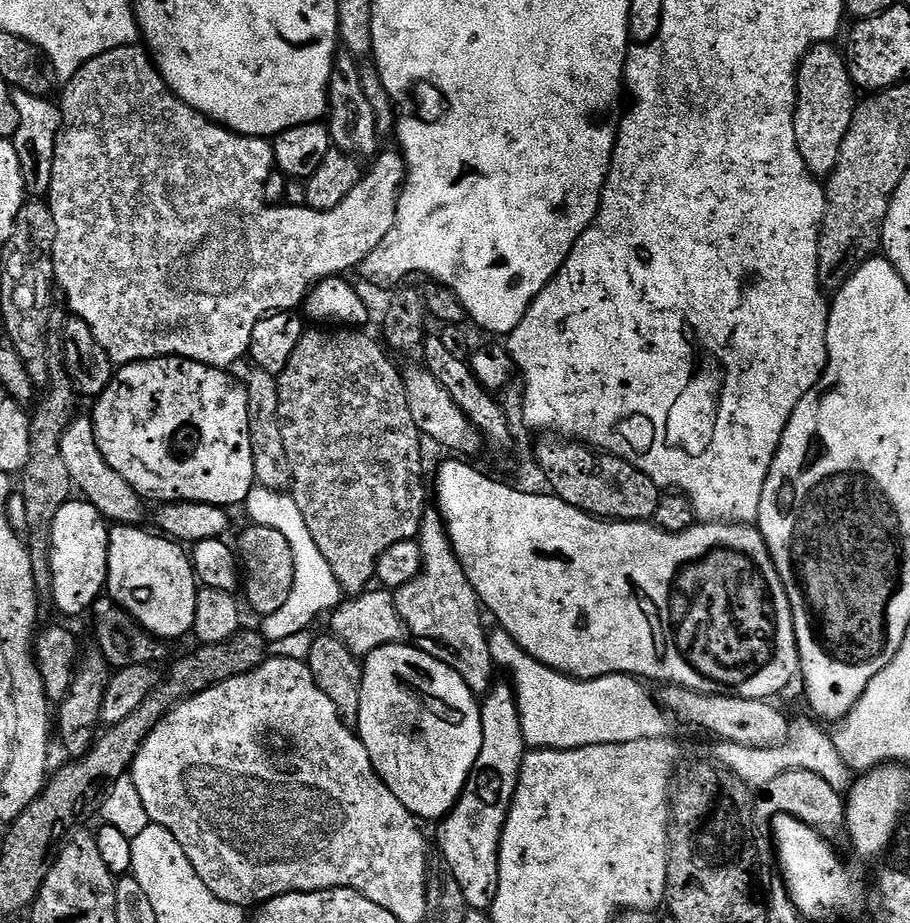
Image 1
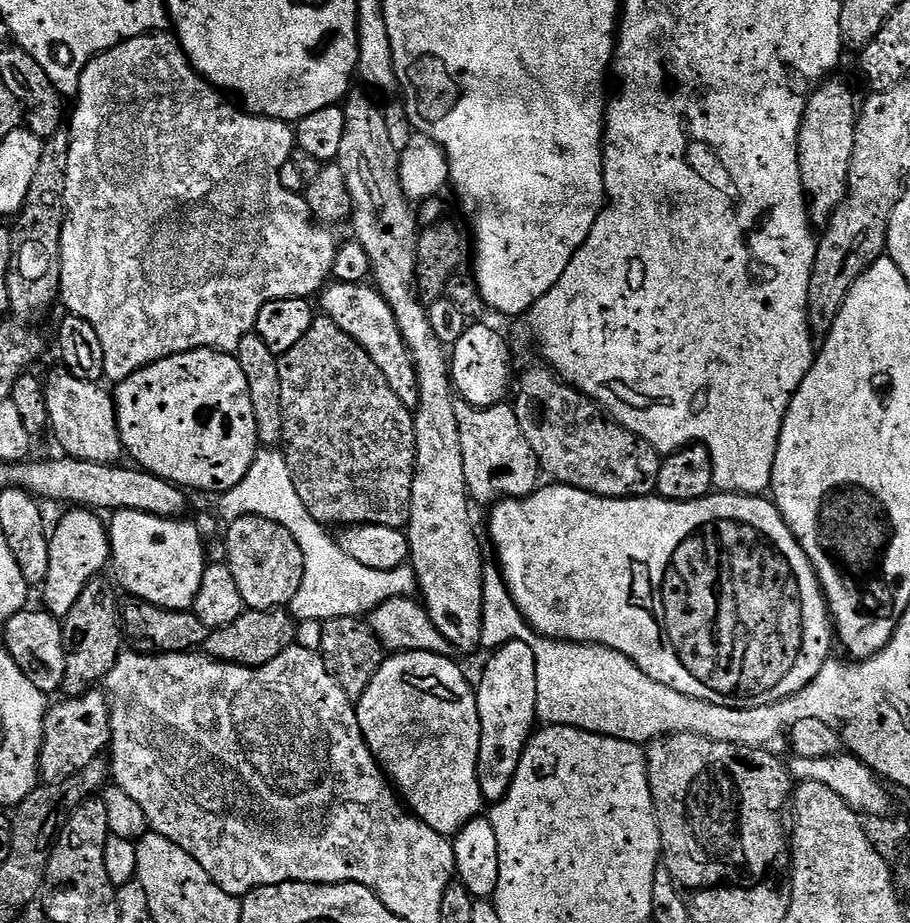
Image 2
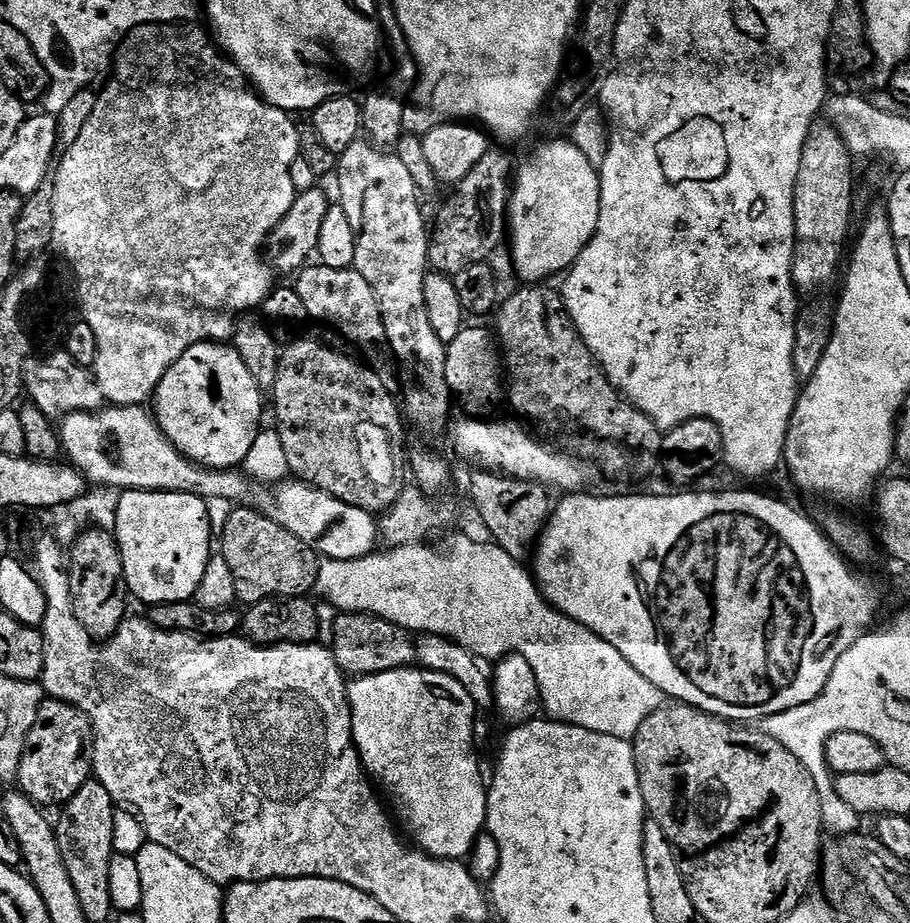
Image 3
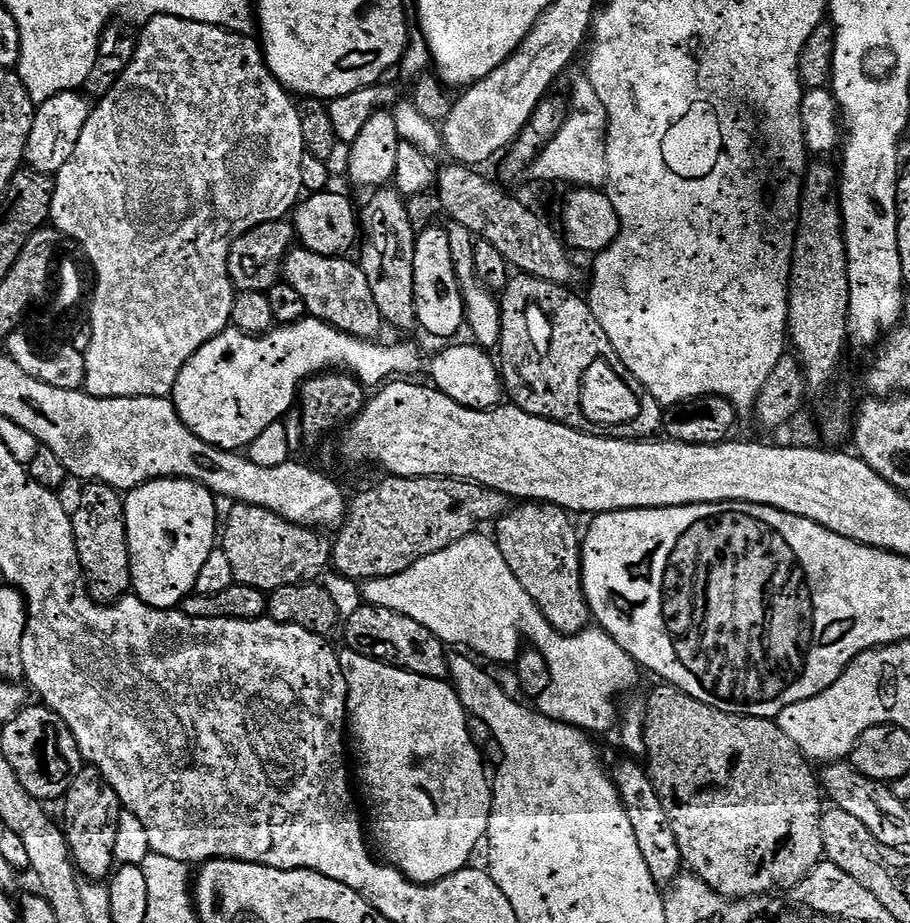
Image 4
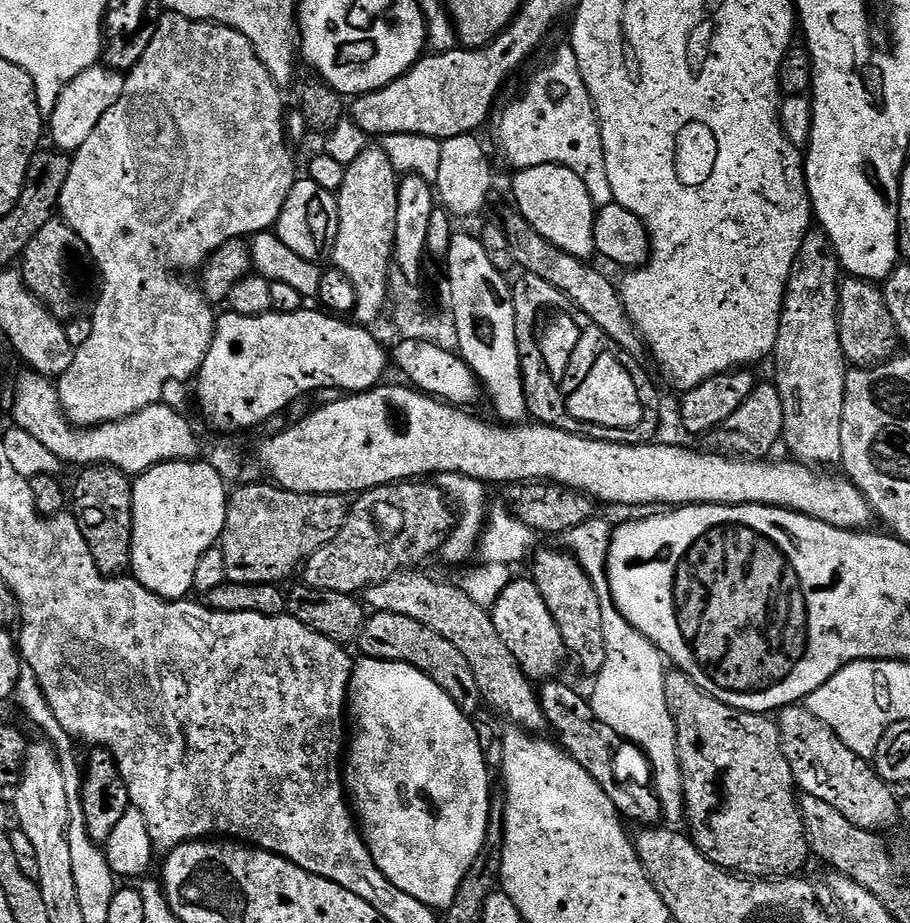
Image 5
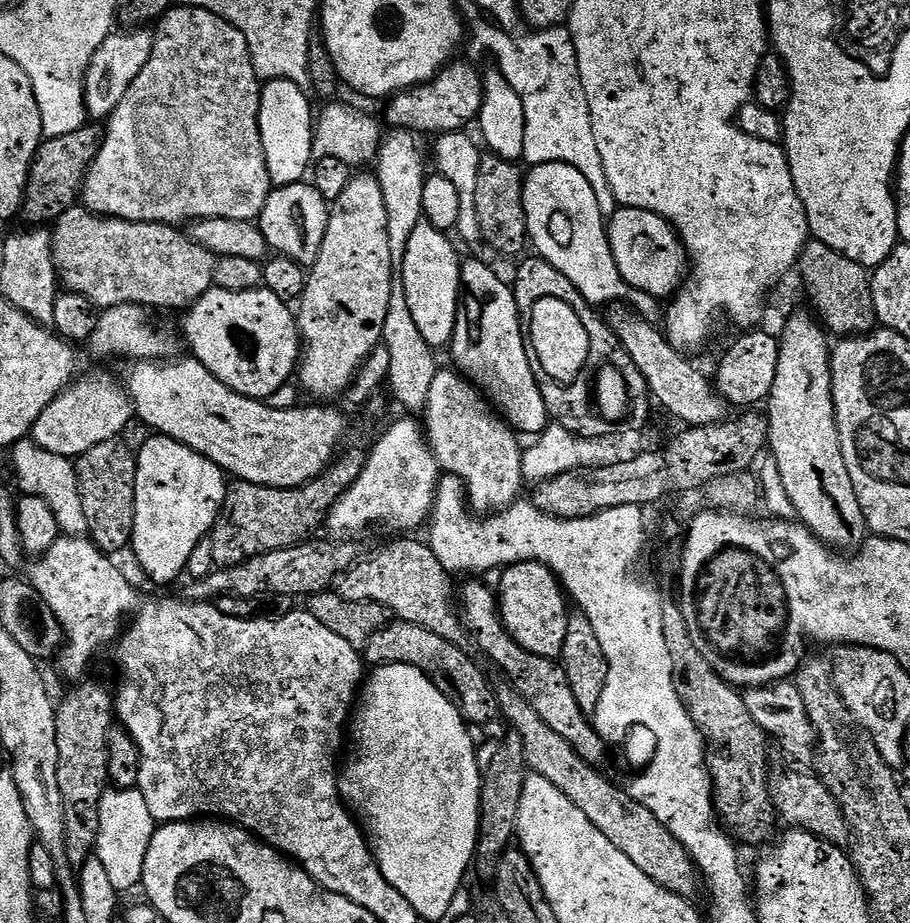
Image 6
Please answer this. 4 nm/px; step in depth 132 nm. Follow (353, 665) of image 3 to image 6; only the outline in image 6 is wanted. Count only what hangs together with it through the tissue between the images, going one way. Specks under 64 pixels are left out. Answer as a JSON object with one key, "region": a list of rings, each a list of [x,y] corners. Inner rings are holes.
{"region":[[[393,619],[385,624],[374,638],[362,649],[362,656],[369,665],[405,664],[422,670],[442,690],[444,697],[464,717],[469,725],[488,724],[497,719],[498,705],[493,685],[488,685],[484,672],[464,653],[465,649],[459,644],[451,644],[446,638],[438,638],[430,630],[422,626],[414,626],[405,620]]]}

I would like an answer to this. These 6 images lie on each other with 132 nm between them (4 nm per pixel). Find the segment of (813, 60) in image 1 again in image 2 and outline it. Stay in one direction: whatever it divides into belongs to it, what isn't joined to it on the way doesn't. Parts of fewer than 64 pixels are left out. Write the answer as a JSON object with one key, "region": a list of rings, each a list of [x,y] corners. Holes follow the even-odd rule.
{"region":[[[828,78],[812,89],[802,118],[798,138],[798,166],[802,174],[808,214],[816,226],[827,225],[834,210],[844,201],[848,192],[850,158],[854,158],[854,134],[858,115],[858,100],[837,78]]]}

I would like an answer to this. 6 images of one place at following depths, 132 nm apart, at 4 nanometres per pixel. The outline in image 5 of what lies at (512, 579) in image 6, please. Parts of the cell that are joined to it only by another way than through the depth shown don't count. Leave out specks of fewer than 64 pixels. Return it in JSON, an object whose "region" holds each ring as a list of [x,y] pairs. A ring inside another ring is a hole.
{"region":[[[530,578],[509,579],[490,611],[494,630],[498,630],[502,642],[506,642],[510,654],[514,654],[518,666],[522,666],[529,680],[547,682],[561,675],[560,667],[563,666],[564,659],[569,659],[570,653],[562,642],[562,634],[558,634],[558,626],[534,581]]]}

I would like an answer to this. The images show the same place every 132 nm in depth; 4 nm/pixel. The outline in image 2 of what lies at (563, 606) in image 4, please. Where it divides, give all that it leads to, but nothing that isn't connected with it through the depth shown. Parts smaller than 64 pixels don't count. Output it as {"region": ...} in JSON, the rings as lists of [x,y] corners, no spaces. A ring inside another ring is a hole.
{"region":[[[459,398],[453,399],[454,418],[458,418],[458,434],[462,446],[462,466],[466,474],[468,495],[480,504],[495,505],[502,500],[522,500],[536,491],[542,480],[540,463],[530,450],[530,442],[526,442],[526,434],[522,434],[522,426],[518,426],[518,414],[511,403],[495,404],[492,408],[475,408],[470,402]]]}

